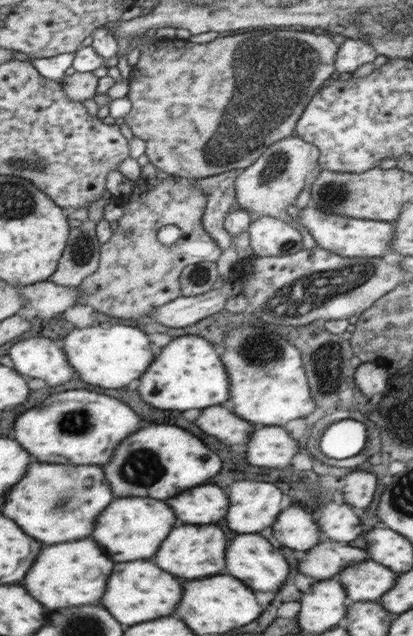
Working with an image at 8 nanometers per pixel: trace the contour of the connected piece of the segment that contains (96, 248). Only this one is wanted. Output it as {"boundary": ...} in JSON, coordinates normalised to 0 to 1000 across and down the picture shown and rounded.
{"boundary":[[[208,343],[194,357],[172,360],[162,393],[123,436],[136,447],[189,453],[211,436],[232,429],[249,387],[235,371],[235,351]]]}

